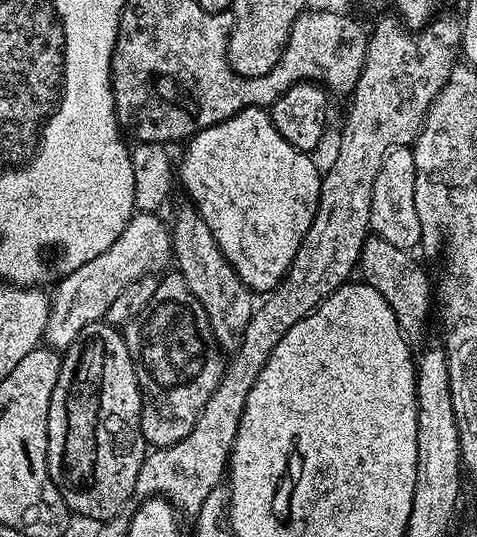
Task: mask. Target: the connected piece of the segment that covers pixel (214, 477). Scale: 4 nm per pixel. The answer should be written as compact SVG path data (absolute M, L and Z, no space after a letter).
M400 18L381 19L374 25L369 35L369 48L363 65L363 73L355 85L351 96L353 104L345 115L345 124L341 127L341 140L337 143L337 156L333 164L321 177L321 192L319 205L315 213L315 221L311 221L311 229L303 237L299 245L299 253L291 261L287 273L280 283L254 306L251 321L247 321L247 333L243 333L243 341L237 351L232 352L233 359L224 364L221 380L217 383L215 393L207 401L203 413L199 413L199 421L195 421L195 429L170 447L153 449L146 454L143 465L139 469L139 477L135 477L134 496L144 501L154 497L165 499L173 504L182 516L195 517L203 501L210 496L210 492L223 483L229 466L229 456L233 449L233 442L239 429L239 421L243 417L243 409L247 405L247 393L251 385L263 373L263 365L267 365L267 357L271 357L271 349L279 341L283 341L283 333L295 325L295 321L303 321L318 305L331 293L335 293L350 282L349 275L358 270L361 261L361 250L365 240L371 234L369 218L371 217L371 193L375 189L375 177L379 177L379 169L383 165L383 157L387 157L390 147L412 145L421 132L423 121L427 117L429 107L435 97L447 85L453 68L459 63L459 48L461 46L461 25L456 18L434 18L423 27L410 29L401 22Z

